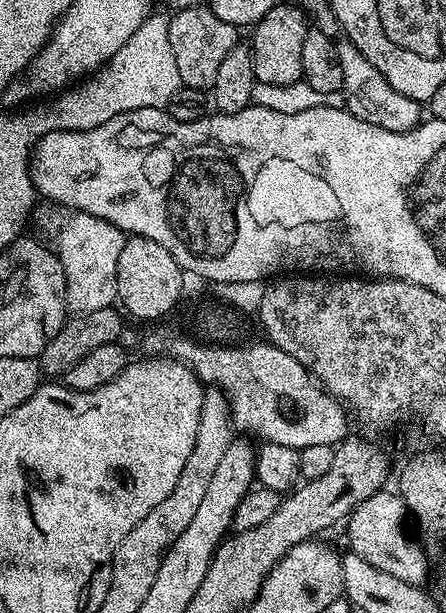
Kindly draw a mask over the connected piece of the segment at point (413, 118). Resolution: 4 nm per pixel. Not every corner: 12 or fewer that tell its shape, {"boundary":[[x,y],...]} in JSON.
{"boundary":[[342,41],[344,109],[391,132],[422,125],[422,103],[395,92]]}

